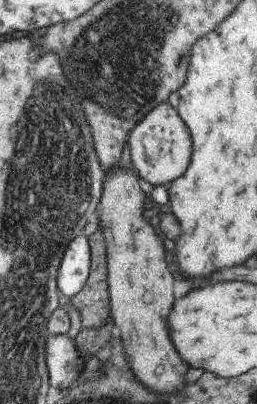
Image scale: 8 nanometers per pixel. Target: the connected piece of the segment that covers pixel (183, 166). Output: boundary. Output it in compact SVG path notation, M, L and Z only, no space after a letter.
M163 103L155 106L131 131L129 135L131 161L141 179L151 185L167 185L181 177L191 163L191 137L187 125L179 117L179 113Z

